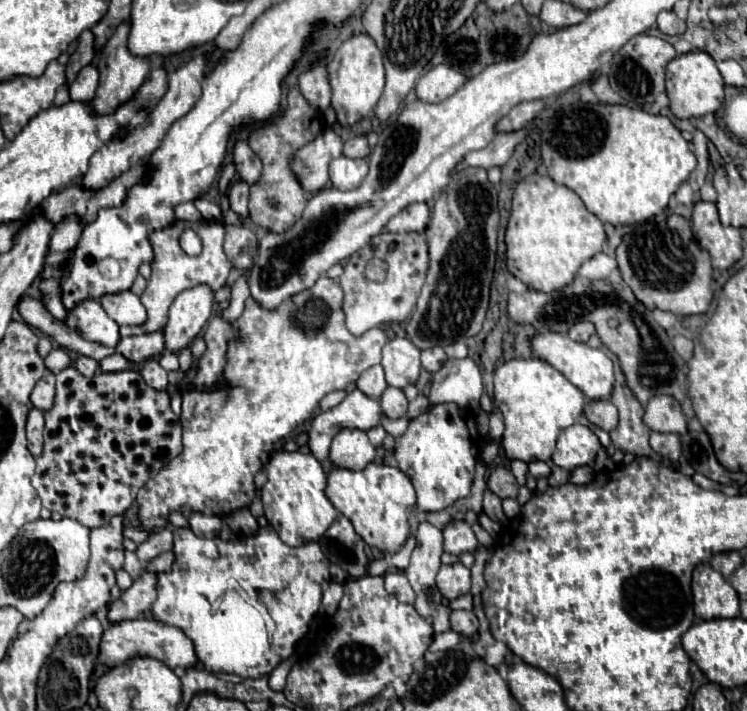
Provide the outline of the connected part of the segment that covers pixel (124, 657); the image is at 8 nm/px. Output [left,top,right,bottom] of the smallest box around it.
[99,618,197,668]

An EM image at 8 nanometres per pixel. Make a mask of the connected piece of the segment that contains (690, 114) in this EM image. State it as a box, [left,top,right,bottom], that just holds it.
[667,50,725,118]

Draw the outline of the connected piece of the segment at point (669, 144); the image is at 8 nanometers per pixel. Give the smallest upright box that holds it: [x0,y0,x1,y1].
[541,104,697,224]

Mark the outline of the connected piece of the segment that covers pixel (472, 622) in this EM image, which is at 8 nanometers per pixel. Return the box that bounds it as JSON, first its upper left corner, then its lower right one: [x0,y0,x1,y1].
[451,610,479,636]

